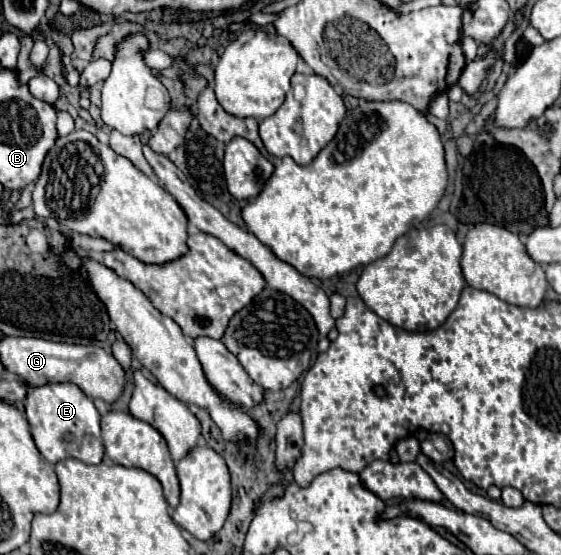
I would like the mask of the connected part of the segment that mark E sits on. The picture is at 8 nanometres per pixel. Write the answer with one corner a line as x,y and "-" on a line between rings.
49,383
35,387
25,399
25,413
31,425
33,441
45,461
57,463
67,457
75,457
83,463
97,465
103,459
103,443
99,429
99,411
79,387
73,383

